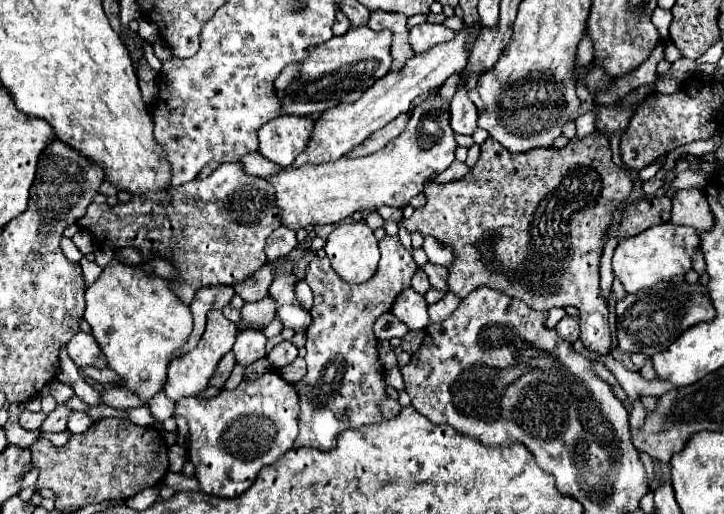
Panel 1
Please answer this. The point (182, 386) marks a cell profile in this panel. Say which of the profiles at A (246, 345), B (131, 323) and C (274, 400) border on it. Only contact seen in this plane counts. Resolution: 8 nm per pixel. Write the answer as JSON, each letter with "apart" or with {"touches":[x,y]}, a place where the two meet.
{"A":{"touches":[234,341]},"B":{"touches":[167,372]},"C":{"touches":[186,396]}}

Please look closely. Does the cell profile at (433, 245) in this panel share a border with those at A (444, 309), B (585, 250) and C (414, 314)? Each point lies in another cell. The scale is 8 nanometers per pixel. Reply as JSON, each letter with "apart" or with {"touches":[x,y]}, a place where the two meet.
{"A":"apart","B":{"touches":[444,244]},"C":"apart"}

